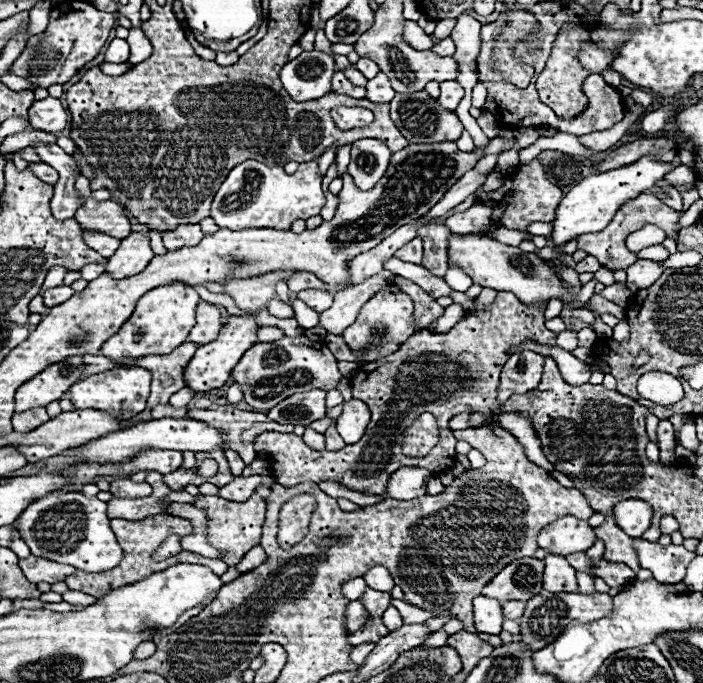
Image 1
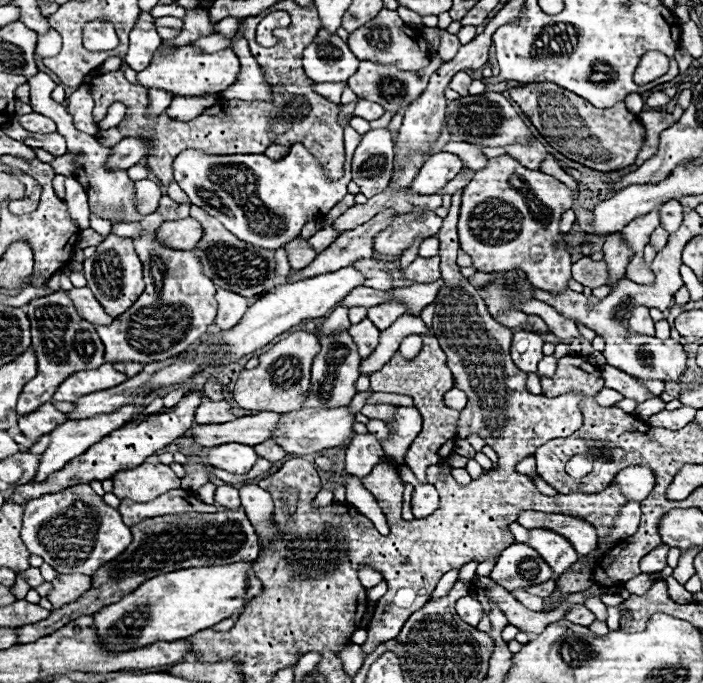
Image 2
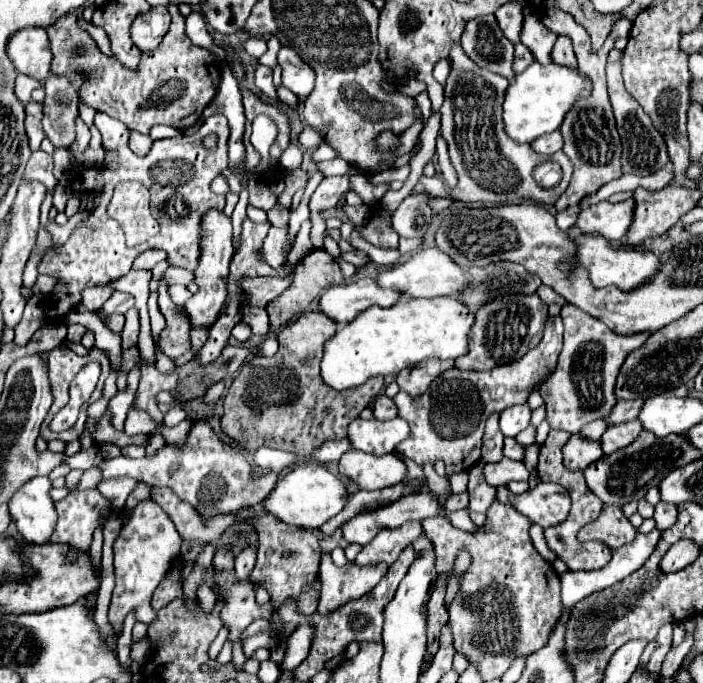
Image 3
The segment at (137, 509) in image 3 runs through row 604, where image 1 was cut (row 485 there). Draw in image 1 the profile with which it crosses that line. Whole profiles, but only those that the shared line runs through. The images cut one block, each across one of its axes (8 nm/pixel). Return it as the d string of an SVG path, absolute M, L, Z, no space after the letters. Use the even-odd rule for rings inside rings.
M120 478L110 484L110 492L116 498L146 498L152 494L152 486L148 482L130 482L128 478Z

